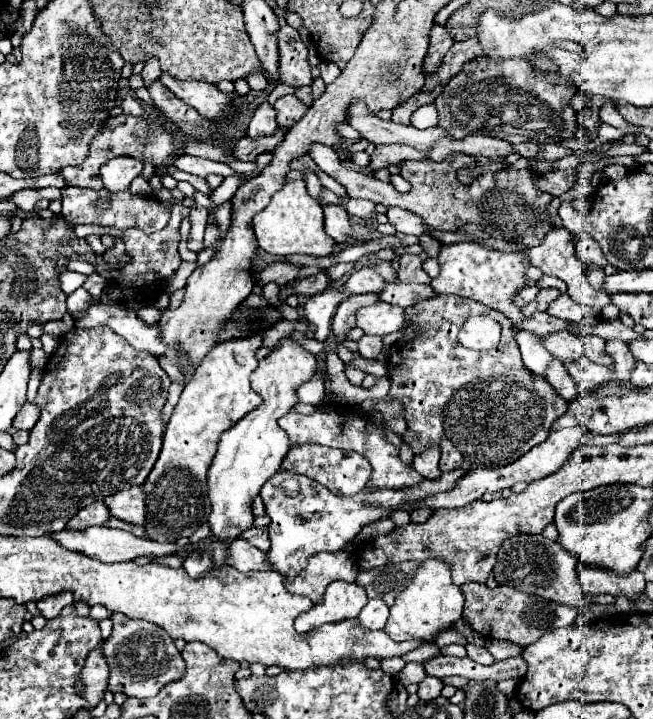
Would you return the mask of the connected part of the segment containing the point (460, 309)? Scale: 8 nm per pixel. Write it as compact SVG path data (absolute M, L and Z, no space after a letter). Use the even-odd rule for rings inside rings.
M434 296L430 300L420 300L418 304L406 308L406 334L404 338L400 338L392 350L390 350L390 360L388 360L388 368L390 368L390 392L388 396L390 398L398 398L402 404L404 404L404 418L408 422L408 430L404 434L404 442L410 448L414 454L426 450L433 446L440 446L442 450L442 456L440 456L440 470L446 472L446 470L456 470L456 468L462 468L462 470L474 470L478 468L494 468L494 466L502 466L502 464L510 464L514 460L518 460L522 454L526 454L530 448L534 448L536 444L540 444L542 440L546 440L546 436L550 434L552 430L552 424L566 412L568 404L558 396L558 392L544 380L544 378L538 378L530 372L526 372L524 364L522 364L522 358L520 358L520 350L518 350L518 344L514 344L514 330L510 326L510 320L498 312L498 322L502 324L502 340L496 348L492 350L468 350L464 348L460 342L458 342L458 332L460 328L464 326L464 322L470 318L470 316L478 316L478 314L490 314L486 306L478 304L476 300L470 300L470 298L460 298L460 296Z

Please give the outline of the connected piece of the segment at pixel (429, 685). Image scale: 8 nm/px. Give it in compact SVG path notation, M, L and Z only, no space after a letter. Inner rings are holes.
M426 676L420 684L418 684L418 696L422 700L434 700L440 696L440 690L442 690L442 680L438 680L436 676Z

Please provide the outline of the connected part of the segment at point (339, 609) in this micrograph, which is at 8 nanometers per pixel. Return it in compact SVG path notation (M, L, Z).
M336 580L326 588L322 604L316 604L310 612L298 616L296 630L308 632L310 628L316 628L328 622L356 618L366 602L368 602L368 596L362 586L358 586L356 582L350 584L350 582Z

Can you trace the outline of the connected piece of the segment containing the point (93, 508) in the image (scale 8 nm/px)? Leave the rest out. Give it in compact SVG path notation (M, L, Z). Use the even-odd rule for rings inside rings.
M96 500L94 504L82 508L74 518L70 518L66 528L82 530L82 528L90 528L90 526L106 526L108 520L110 520L110 510L106 508L104 500Z

